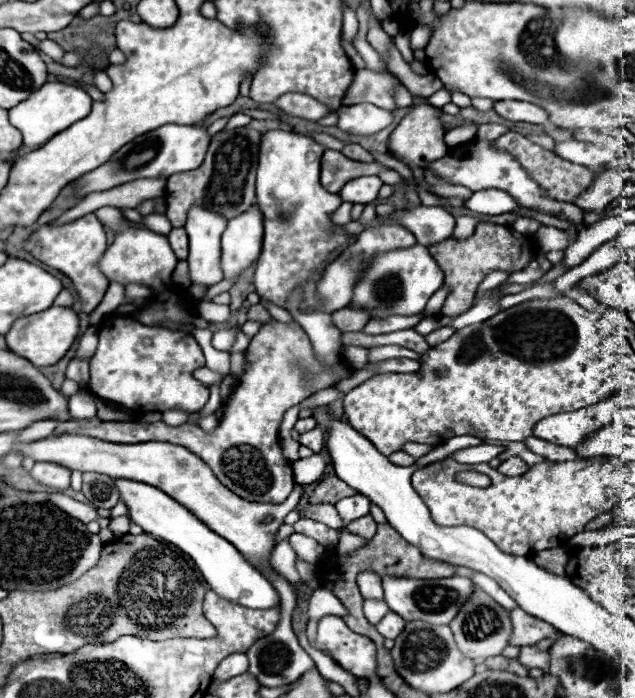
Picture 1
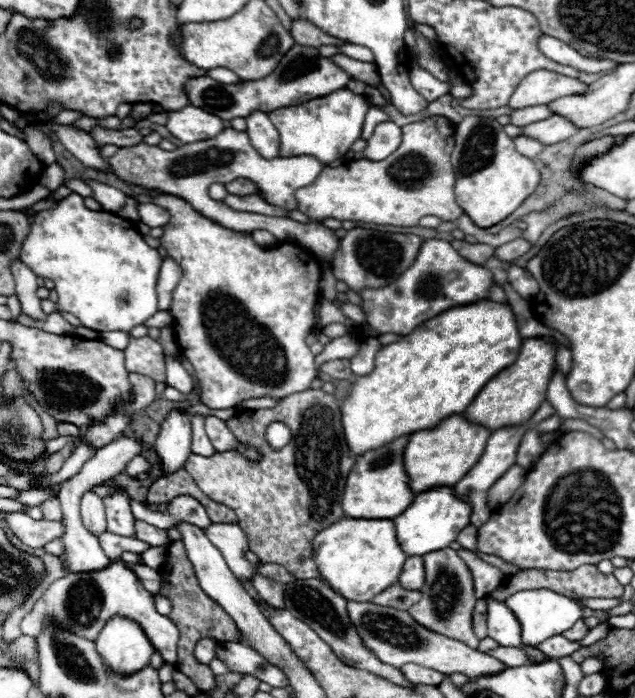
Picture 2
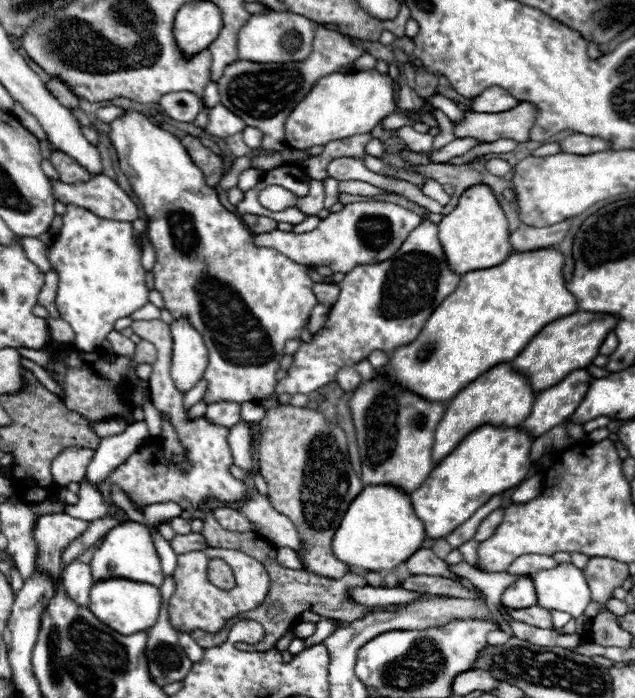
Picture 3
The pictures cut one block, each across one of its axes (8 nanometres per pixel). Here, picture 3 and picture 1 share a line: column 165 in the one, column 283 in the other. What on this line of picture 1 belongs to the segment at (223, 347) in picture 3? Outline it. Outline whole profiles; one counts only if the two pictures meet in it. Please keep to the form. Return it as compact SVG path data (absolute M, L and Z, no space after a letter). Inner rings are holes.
M286 130L262 132L256 174L256 202L264 214L264 244L258 258L254 284L256 292L276 304L284 306L288 294L296 286L304 286L304 300L300 310L316 306L316 282L322 274L314 274L332 250L348 244L350 236L330 222L330 214L342 204L338 194L330 194L320 184L320 158L326 148L308 136Z

